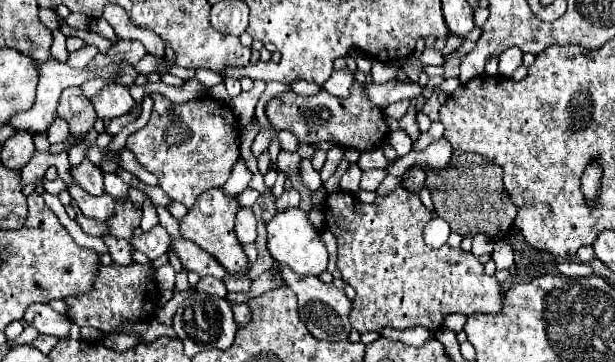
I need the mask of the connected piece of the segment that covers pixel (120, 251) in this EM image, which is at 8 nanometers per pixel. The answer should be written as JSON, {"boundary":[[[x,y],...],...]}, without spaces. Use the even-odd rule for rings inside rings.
{"boundary":[[[105,239],[107,247],[109,247],[109,255],[117,265],[131,265],[133,263],[133,245],[129,241],[123,239]]]}

